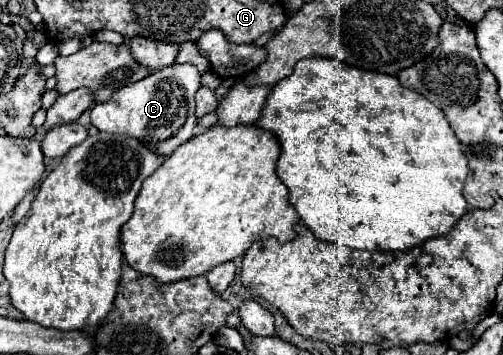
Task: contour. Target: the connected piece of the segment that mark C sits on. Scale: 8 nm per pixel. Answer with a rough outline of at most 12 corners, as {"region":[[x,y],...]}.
{"region":[[173,63],[95,103],[91,123],[161,157],[193,137],[195,65]]}

